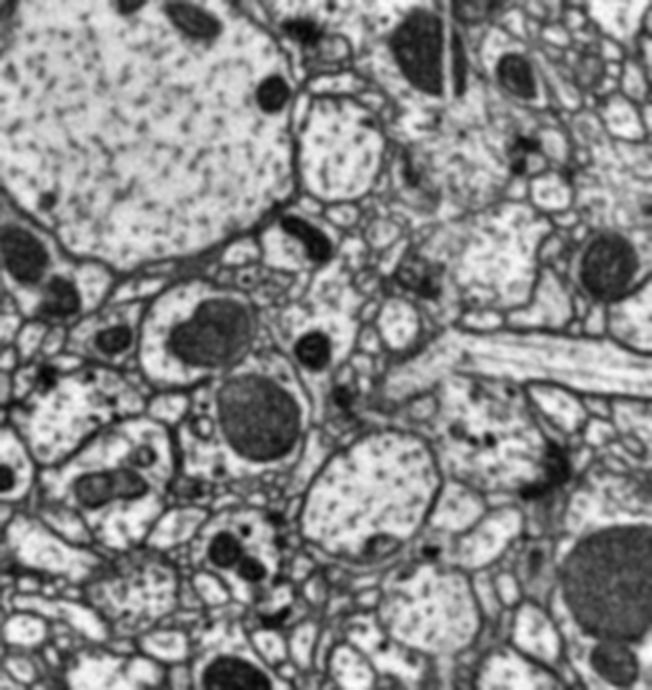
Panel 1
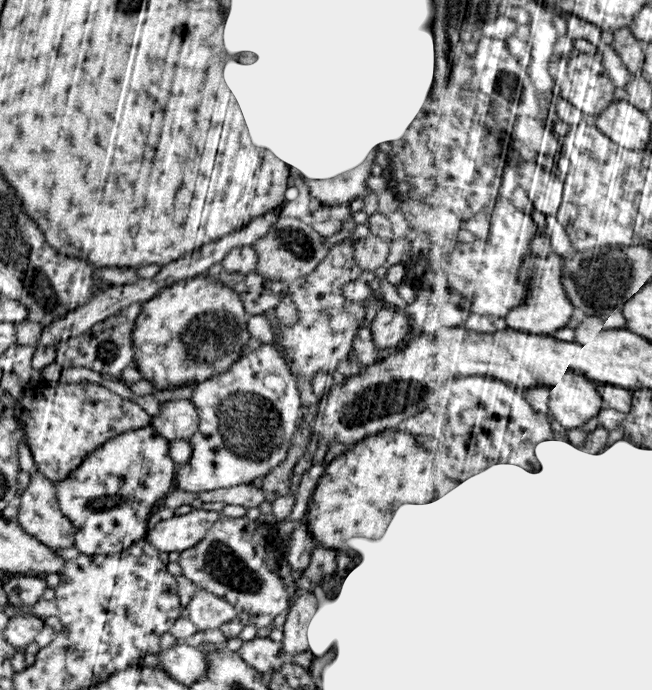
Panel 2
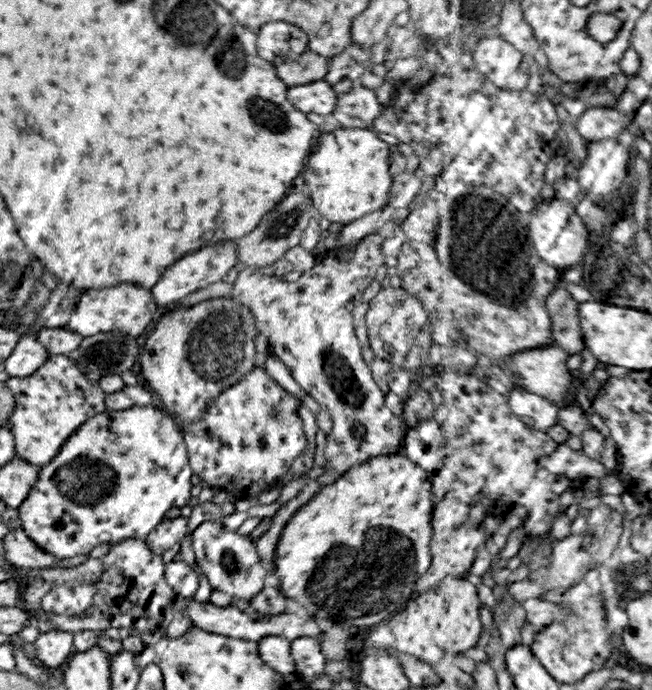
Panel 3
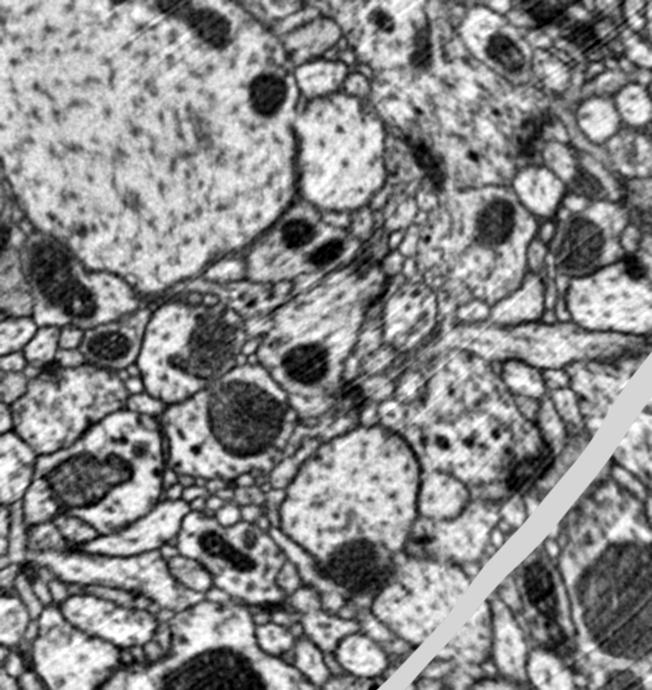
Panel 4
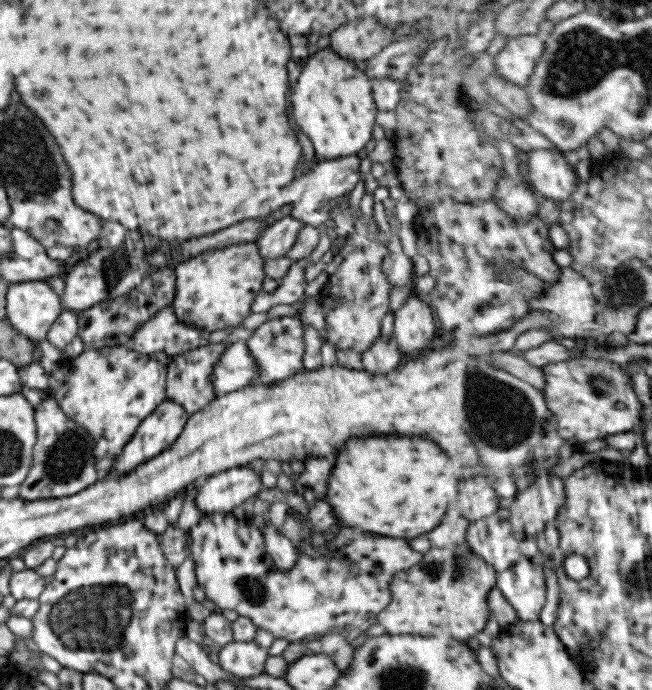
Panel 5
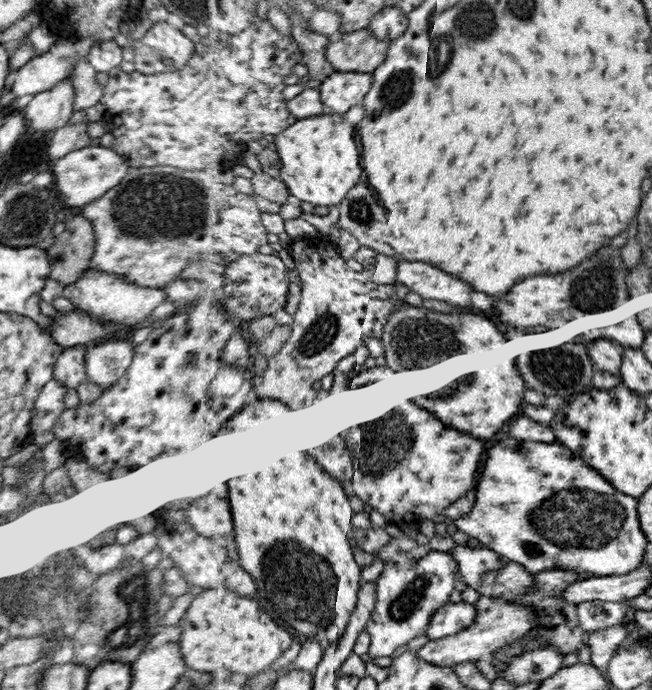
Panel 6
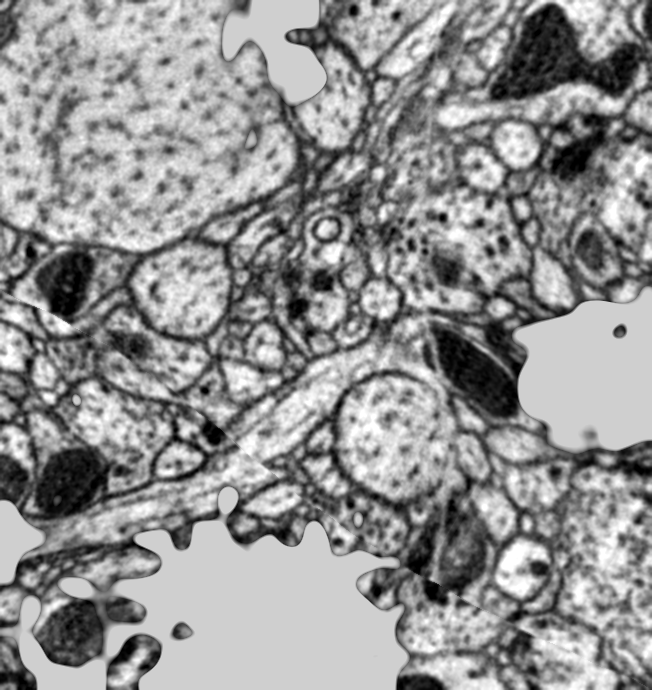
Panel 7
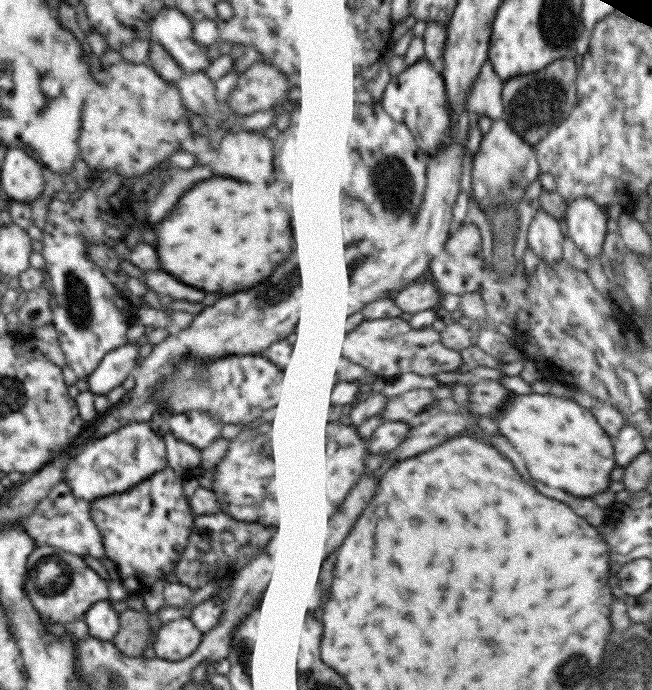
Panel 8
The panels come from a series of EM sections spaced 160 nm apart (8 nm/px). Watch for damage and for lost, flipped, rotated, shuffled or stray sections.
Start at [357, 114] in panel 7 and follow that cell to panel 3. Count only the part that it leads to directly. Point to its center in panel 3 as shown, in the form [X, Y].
[347, 177]

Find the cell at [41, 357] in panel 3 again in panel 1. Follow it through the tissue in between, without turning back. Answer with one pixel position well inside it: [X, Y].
[27, 343]

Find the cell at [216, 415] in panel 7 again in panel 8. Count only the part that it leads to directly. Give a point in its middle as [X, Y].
[181, 459]

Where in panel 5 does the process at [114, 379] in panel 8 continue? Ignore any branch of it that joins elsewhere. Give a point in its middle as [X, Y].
[222, 492]

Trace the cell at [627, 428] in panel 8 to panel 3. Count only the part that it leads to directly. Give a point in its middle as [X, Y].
[317, 98]

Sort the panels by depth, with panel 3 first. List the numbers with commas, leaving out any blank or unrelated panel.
3, 6, 4, 1, 2, 8, 5, 7

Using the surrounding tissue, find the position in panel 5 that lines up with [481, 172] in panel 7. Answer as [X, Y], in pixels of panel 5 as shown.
[512, 181]

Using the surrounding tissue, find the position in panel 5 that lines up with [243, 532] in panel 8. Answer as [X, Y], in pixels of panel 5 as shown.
[158, 298]

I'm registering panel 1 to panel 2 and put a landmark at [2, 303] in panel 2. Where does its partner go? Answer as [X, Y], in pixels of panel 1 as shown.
[9, 294]

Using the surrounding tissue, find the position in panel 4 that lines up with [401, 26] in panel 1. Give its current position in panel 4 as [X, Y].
[389, 4]

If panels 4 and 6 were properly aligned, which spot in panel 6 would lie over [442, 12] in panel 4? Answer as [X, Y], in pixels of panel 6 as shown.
[205, 38]

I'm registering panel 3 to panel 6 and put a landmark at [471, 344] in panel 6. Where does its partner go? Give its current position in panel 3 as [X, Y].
[177, 331]

